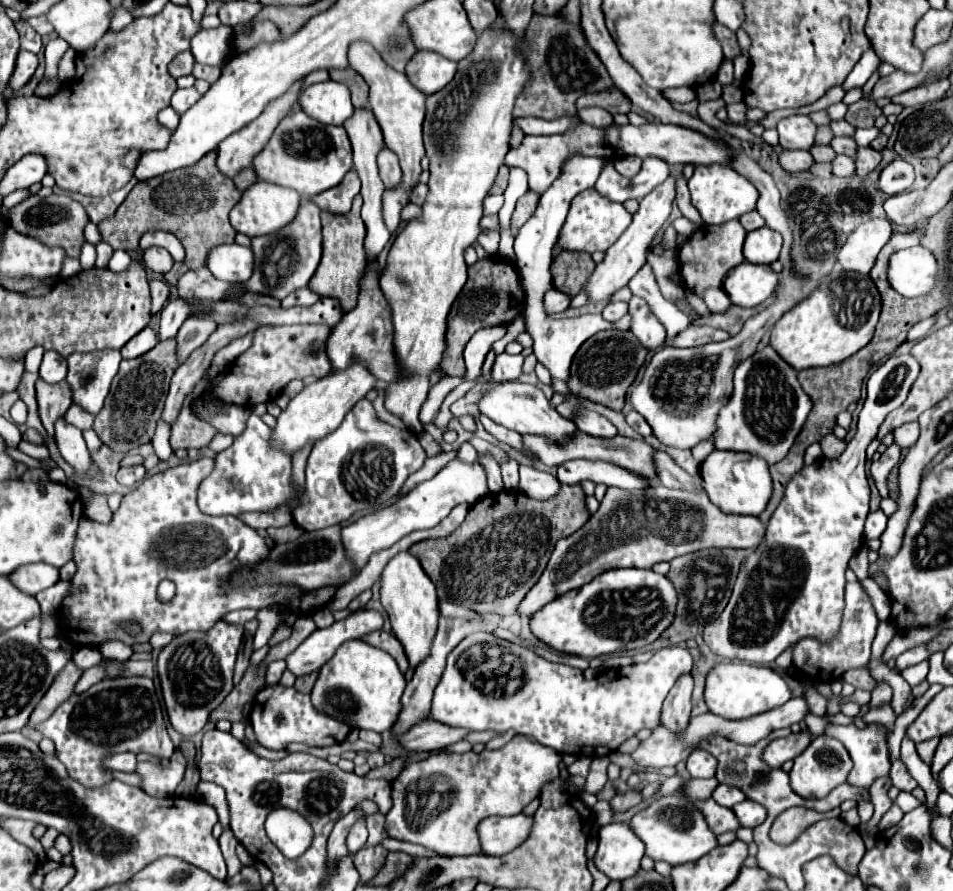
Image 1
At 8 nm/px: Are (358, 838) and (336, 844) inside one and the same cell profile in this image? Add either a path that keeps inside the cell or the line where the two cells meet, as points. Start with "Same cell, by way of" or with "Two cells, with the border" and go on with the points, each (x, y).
Two cells, with the border (348, 855), (348, 848), (346, 848), (346, 840), (349, 834), (349, 829), (353, 826), (353, 823), (356, 823), (356, 820), (358, 818), (365, 817)

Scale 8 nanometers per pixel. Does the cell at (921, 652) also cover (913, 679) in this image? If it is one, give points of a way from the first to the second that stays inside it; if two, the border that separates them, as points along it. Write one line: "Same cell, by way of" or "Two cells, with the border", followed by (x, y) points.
Two cells, with the border (900, 672), (903, 671), (903, 669), (906, 669), (907, 667), (912, 667), (918, 665), (919, 663), (922, 663), (923, 661), (929, 660)

